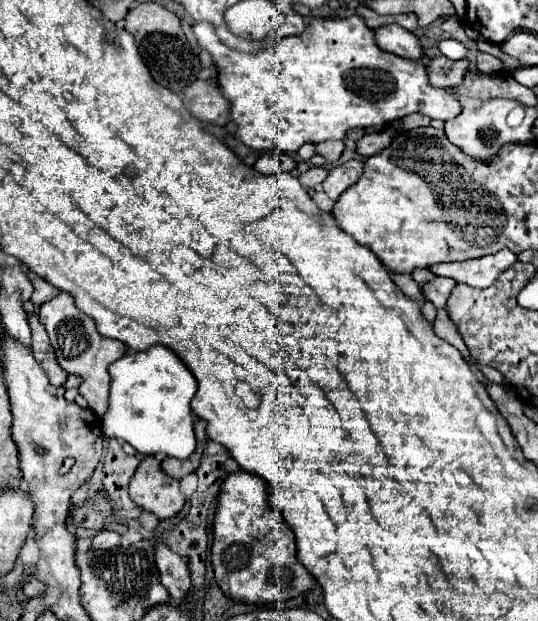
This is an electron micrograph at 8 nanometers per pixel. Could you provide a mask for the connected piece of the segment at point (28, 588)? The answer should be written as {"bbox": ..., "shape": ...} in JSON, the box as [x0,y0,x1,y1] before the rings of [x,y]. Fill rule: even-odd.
{"bbox":[23,579,46,598],"shape":[[[37,579],[25,583],[23,586],[23,592],[29,598],[42,596],[45,593],[45,591],[46,586]]]}

